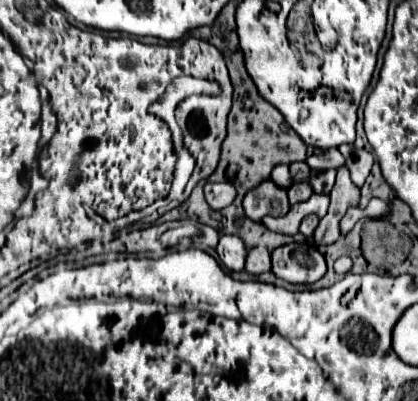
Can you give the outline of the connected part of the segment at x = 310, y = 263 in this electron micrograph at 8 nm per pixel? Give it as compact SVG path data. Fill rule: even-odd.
M285 243L271 251L271 269L279 279L311 285L323 277L327 265L315 247L307 243Z

